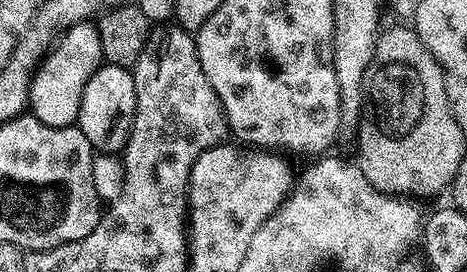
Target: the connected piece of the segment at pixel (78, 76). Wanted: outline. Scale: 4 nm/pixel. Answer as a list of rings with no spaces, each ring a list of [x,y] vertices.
[[[94,22],[78,23],[63,32],[35,68],[27,97],[30,114],[38,117],[45,125],[54,127],[78,124],[81,93],[85,93],[89,77],[93,77],[95,70],[102,67],[104,62],[99,28]]]

